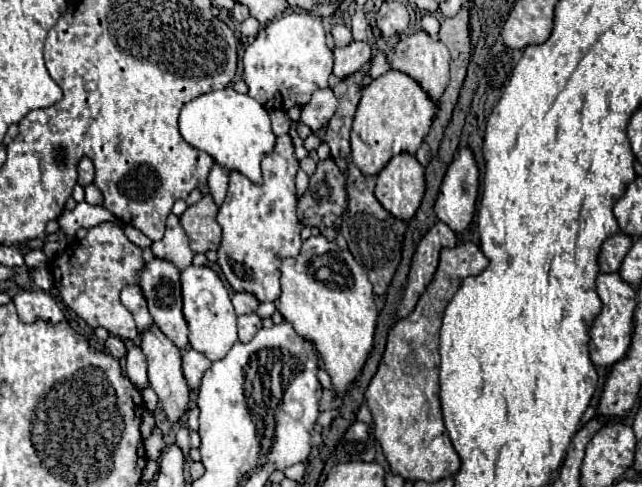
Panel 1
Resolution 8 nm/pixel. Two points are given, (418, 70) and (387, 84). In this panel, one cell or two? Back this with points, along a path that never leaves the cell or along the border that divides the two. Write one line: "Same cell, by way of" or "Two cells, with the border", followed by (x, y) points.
Two cells, with the border (391, 68), (412, 77), (428, 94), (428, 97), (438, 104)

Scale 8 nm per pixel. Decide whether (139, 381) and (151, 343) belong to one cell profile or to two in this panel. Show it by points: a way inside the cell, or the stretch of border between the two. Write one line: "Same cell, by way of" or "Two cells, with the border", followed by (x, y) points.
Two cells, with the border (137, 344), (142, 348), (144, 355), (146, 355), (149, 385)

